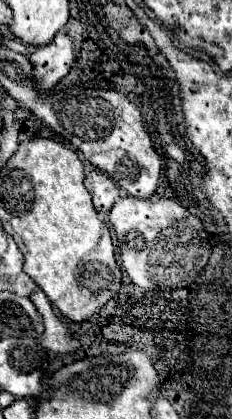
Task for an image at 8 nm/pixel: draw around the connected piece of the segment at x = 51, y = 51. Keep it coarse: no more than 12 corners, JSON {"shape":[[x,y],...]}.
{"shape":[[65,30],[29,56],[43,92],[71,70],[75,42]]}

